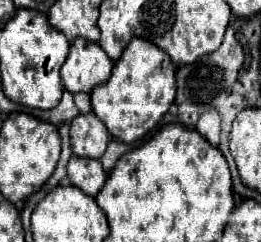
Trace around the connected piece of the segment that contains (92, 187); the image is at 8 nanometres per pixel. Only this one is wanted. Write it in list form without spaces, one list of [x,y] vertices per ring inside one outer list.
[[[72,156],[68,162],[68,178],[72,186],[80,188],[88,196],[96,196],[106,182],[106,174],[102,170],[100,160]]]

